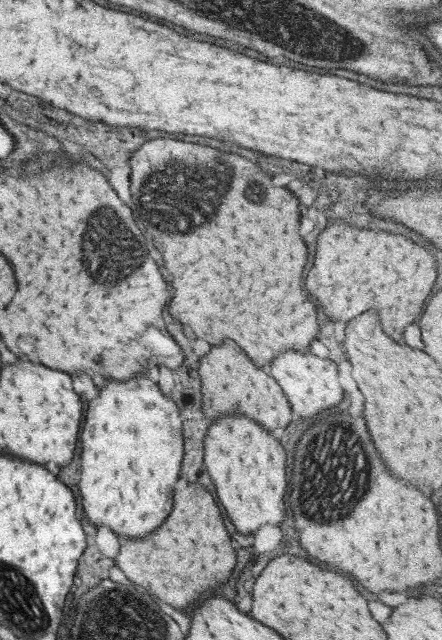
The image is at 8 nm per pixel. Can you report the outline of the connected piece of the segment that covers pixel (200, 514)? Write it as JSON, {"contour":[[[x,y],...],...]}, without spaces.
{"contour":[[[188,484],[184,490],[174,492],[174,510],[166,518],[162,528],[156,530],[154,534],[140,538],[140,540],[132,540],[129,536],[128,538],[118,537],[120,554],[116,558],[116,564],[120,566],[120,570],[128,576],[128,580],[131,580],[132,584],[140,584],[140,587],[143,588],[146,586],[148,590],[152,590],[152,594],[156,598],[160,598],[162,602],[166,602],[174,608],[192,608],[198,598],[206,596],[206,592],[212,594],[222,584],[228,584],[228,580],[232,578],[230,568],[232,568],[232,572],[236,568],[236,552],[234,552],[234,548],[230,544],[230,536],[224,528],[220,508],[212,493],[200,484]]]}

